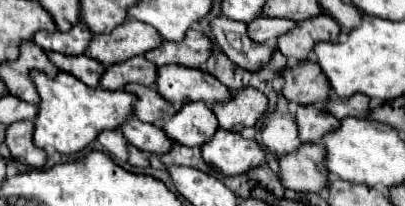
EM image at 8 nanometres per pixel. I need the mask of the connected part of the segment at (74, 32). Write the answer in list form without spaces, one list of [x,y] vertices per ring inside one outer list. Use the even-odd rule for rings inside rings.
[[[79,22],[69,32],[53,32],[53,34],[37,32],[33,42],[47,52],[53,50],[53,52],[61,52],[61,54],[85,54],[93,36],[95,34],[91,30],[87,30],[87,26],[83,26],[83,22]]]

